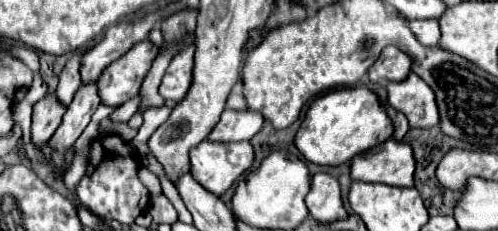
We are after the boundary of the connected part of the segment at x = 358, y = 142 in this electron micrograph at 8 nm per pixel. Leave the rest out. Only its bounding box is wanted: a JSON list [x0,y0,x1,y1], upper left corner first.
[295,86,393,166]

